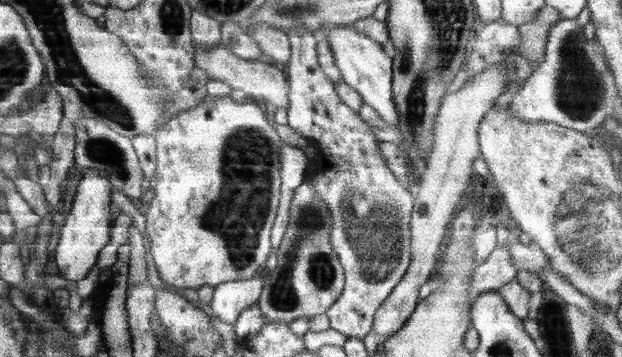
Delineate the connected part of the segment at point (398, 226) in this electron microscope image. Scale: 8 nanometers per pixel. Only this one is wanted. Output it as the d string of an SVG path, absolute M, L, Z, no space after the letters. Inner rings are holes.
M300 26L288 30L287 34L291 41L291 60L287 65L290 84L288 125L304 137L317 153L307 169L306 179L313 180L316 193L328 203L332 211L333 228L330 239L345 269L344 292L336 304L328 310L331 328L344 333L349 338L362 340L365 334L370 332L377 310L401 282L410 267L412 261L410 221L414 194L392 175L389 167L386 167L379 152L379 141L370 132L372 128L359 118L356 111L342 101L335 83L322 70L319 63L319 35Z

